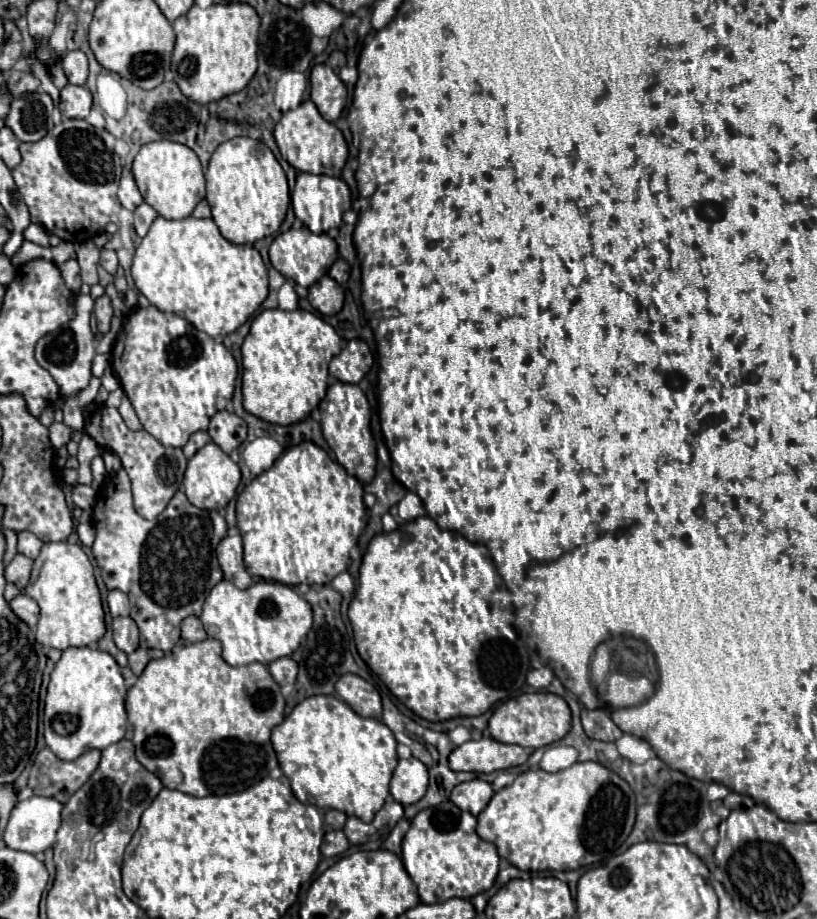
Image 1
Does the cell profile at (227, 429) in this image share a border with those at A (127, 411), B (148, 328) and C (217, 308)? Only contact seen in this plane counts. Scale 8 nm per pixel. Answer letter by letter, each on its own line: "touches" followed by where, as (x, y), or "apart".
A: apart
B: touches (213, 415)
C: apart

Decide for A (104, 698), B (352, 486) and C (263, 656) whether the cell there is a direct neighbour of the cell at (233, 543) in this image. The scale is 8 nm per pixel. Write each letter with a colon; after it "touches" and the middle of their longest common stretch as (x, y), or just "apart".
A: apart
B: touches (242, 553)
C: touches (237, 586)

